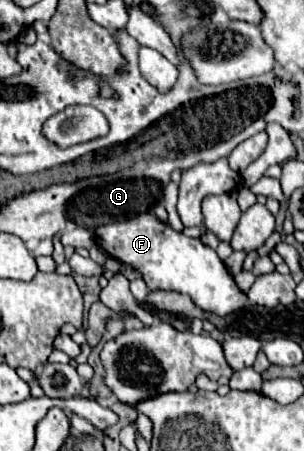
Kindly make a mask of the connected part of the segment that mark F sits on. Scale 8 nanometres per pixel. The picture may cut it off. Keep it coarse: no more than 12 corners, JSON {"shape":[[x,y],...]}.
{"shape":[[153,212],[99,226],[149,290],[225,318],[249,304],[215,250]]}

